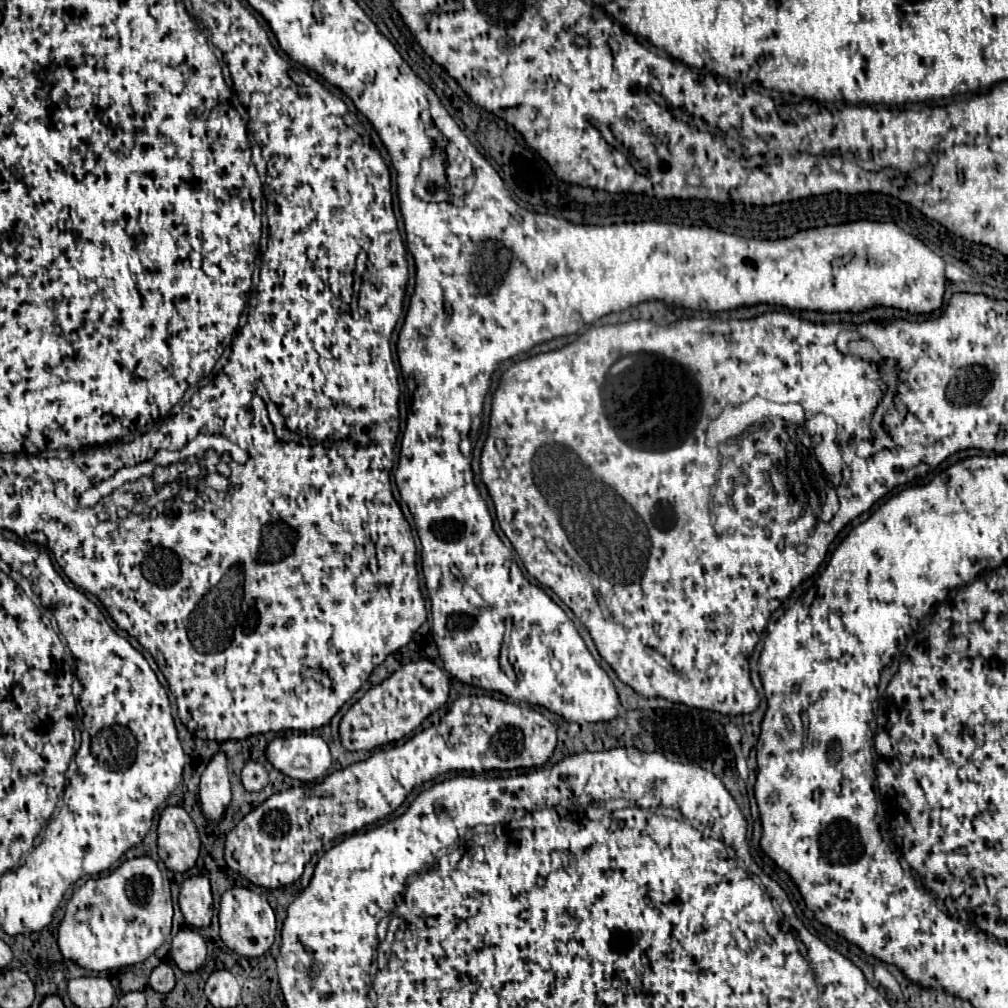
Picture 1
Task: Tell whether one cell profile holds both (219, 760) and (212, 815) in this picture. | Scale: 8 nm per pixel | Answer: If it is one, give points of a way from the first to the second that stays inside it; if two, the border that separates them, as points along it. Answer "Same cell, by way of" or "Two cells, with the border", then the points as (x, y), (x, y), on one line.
Same cell, by way of (219, 793)

